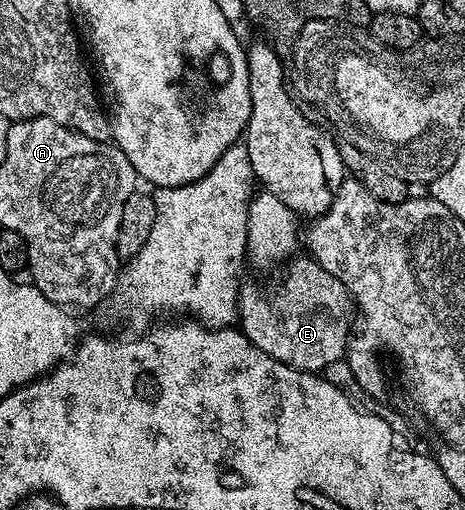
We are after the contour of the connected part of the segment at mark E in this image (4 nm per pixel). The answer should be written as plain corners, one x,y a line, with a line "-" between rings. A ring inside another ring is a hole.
311,255
293,256
284,270
284,280
265,288
260,284
241,283
238,327
262,354
270,354
270,358
299,372
323,373
330,362
345,359
348,338
353,331
353,297
348,295
346,286
342,286
334,274
322,270

